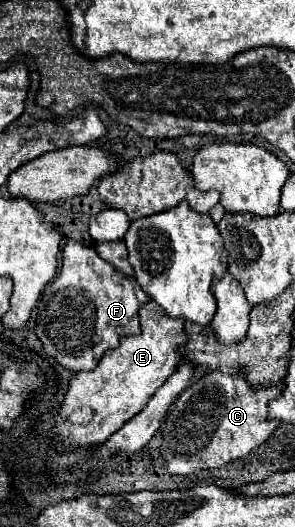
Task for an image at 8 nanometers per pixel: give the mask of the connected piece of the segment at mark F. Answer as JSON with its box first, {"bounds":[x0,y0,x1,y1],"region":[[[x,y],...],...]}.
{"bounds":[36,242,150,372],"region":[[[68,242],[62,252],[62,268],[60,274],[50,282],[44,292],[38,298],[36,304],[36,336],[44,344],[44,350],[48,356],[56,358],[62,366],[80,372],[80,370],[90,370],[84,368],[84,364],[96,364],[106,350],[112,350],[118,346],[122,336],[128,334],[138,334],[140,324],[138,324],[138,308],[146,304],[150,298],[144,294],[138,286],[138,282],[132,278],[134,270],[128,262],[128,250],[124,242],[100,242],[94,246],[84,246],[80,242]]]}

